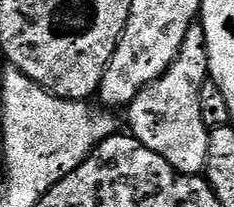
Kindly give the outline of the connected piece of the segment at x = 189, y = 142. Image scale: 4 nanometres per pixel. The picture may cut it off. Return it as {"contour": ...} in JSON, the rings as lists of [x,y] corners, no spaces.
{"contour":[[[196,25],[185,33],[185,41],[170,69],[158,81],[137,93],[125,111],[131,126],[128,127],[130,134],[141,141],[145,149],[153,149],[153,153],[165,157],[165,161],[183,175],[202,176],[207,169],[211,133],[205,121],[201,121],[201,105],[197,105],[197,101],[201,97],[201,85],[208,79],[207,42],[202,26]]]}

